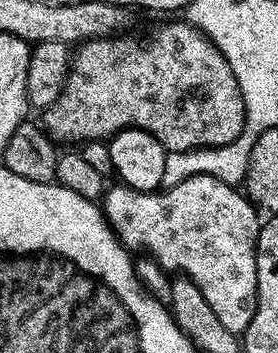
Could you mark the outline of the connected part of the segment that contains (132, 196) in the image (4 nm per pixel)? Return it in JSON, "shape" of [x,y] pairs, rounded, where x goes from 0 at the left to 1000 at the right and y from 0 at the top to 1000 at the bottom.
{"shape":[[[683,499],[655,510],[637,527],[554,544],[496,544],[489,533],[460,533],[439,516],[417,518],[417,524],[417,533],[392,535],[385,558],[363,567],[371,609],[388,640],[414,657],[414,671],[464,708],[529,703],[525,722],[540,734],[561,737],[583,754],[590,771],[604,776],[655,773],[655,779],[676,782],[709,810],[709,822],[723,822],[723,833],[737,833],[737,856],[752,856],[752,867],[766,867],[766,890],[781,890],[781,901],[795,901],[795,924],[809,924],[809,935],[827,941],[871,946],[896,924],[896,912],[910,912],[910,890],[924,878],[924,731],[917,728],[917,688],[932,671],[939,612],[917,581],[888,564],[885,552],[856,530],[795,516],[763,499]]]}

